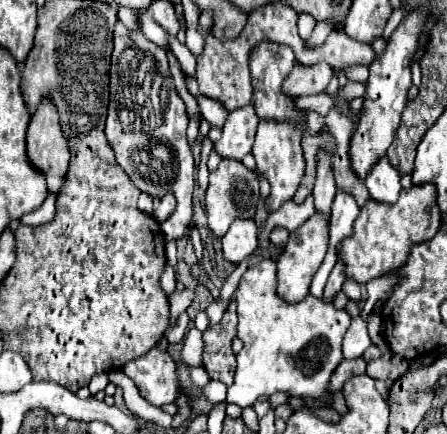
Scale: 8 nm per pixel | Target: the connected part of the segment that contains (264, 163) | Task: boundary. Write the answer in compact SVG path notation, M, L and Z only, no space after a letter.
M306 112L304 114L304 124L298 120L288 120L288 122L278 122L278 120L262 120L258 124L256 132L256 142L252 146L252 156L256 160L256 168L262 172L262 176L270 182L272 192L270 198L266 200L266 210L274 212L278 210L284 202L292 200L294 192L298 190L298 184L304 176L304 156L302 156L302 138L304 134L318 134L324 128L324 116L318 112Z

